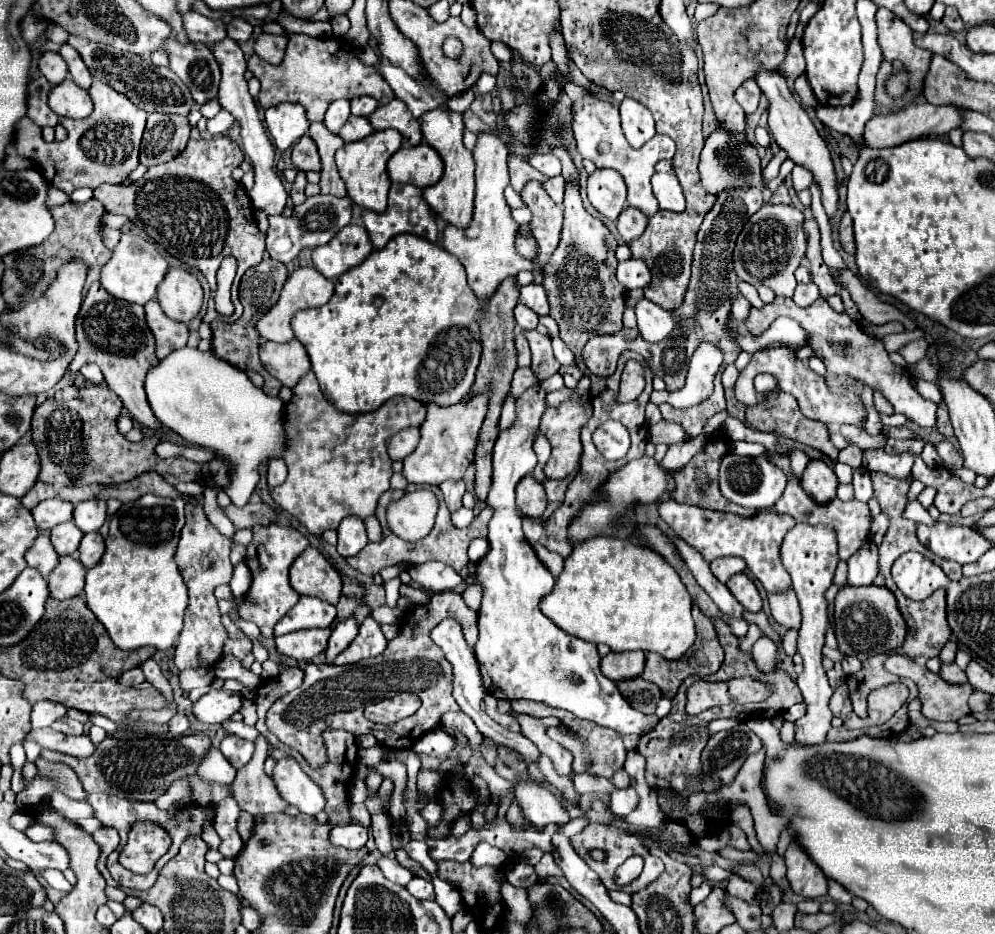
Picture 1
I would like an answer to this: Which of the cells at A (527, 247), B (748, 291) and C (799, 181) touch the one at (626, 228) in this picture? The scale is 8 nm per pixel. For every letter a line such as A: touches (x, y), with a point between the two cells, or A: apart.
A: apart
B: apart
C: apart

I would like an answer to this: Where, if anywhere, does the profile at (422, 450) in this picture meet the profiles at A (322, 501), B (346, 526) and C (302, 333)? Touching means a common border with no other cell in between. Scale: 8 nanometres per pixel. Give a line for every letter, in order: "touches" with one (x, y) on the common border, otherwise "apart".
A: touches (424, 418)
B: apart
C: touches (445, 407)

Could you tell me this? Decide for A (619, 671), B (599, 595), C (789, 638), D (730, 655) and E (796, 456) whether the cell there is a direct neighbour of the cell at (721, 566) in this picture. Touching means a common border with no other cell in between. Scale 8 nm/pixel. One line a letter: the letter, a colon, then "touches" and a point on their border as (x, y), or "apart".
A: apart
B: apart
C: apart
D: apart
E: apart

